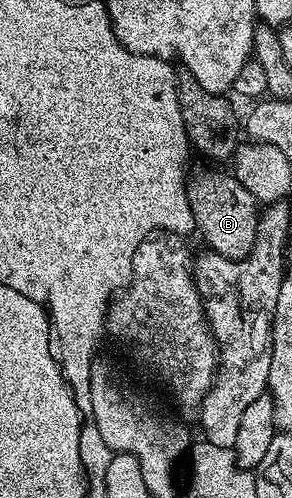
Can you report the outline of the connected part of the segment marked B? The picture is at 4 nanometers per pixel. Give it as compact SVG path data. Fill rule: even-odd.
M205 166L202 172L188 177L189 201L193 215L193 227L206 240L208 251L223 254L228 260L242 260L251 254L261 221L259 202L228 171L216 172L216 167Z

